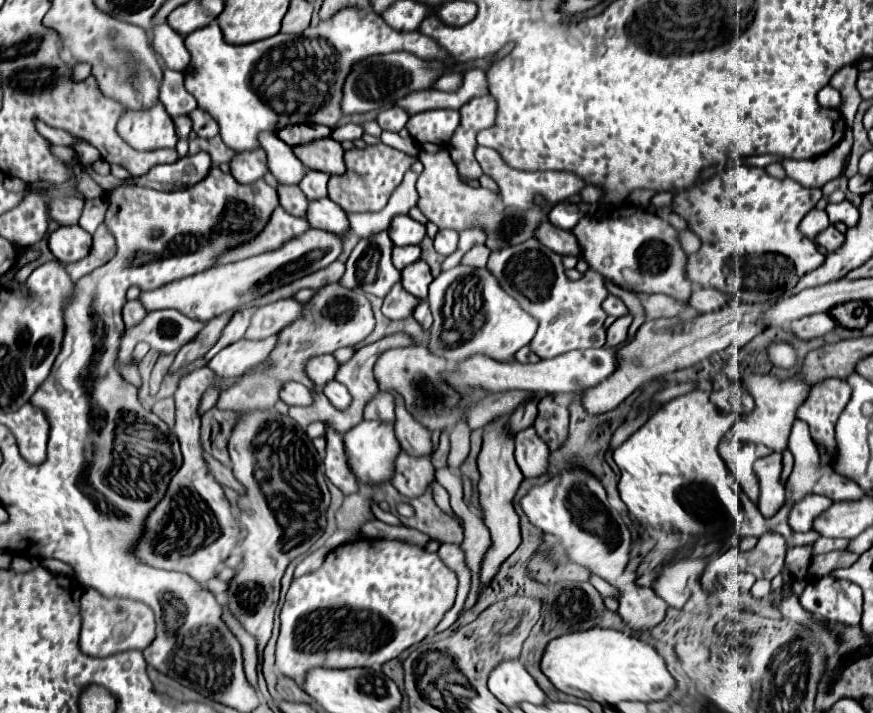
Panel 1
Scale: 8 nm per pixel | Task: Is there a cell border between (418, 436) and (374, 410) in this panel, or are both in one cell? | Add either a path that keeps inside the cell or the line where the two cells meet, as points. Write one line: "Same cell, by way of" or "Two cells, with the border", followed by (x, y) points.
Two cells, with the border (392, 393), (396, 402), (396, 421), (394, 421), (393, 424)

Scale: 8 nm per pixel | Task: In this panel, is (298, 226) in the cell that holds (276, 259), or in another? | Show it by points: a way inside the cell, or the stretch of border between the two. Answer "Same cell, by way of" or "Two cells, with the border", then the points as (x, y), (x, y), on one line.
Two cells, with the border (258, 254), (276, 250), (282, 247), (284, 243), (287, 243), (287, 240), (295, 239), (295, 236), (303, 235), (303, 232), (307, 232), (310, 229)

